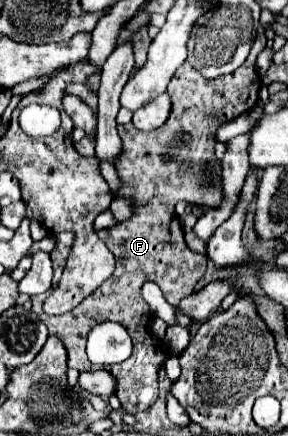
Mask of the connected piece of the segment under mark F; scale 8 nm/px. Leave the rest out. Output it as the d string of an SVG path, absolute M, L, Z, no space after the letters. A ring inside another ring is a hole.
M261 30L253 42L251 54L245 64L233 74L215 80L203 78L197 70L189 66L189 62L183 62L169 82L171 114L161 128L153 132L141 132L133 124L117 126L117 132L123 142L121 156L119 160L115 160L115 168L121 178L121 190L113 192L113 196L129 198L133 204L133 216L121 224L97 232L97 236L101 236L101 240L117 258L117 268L113 276L105 280L105 284L101 284L101 288L97 288L93 296L87 296L77 308L61 316L45 316L45 296L31 297L31 310L41 320L45 320L49 334L61 336L61 342L65 344L69 356L69 368L75 368L79 372L95 368L85 354L87 332L95 324L113 320L127 328L129 336L133 338L133 354L125 362L109 366L109 370L119 382L117 398L121 400L123 410L129 414L143 412L157 400L157 366L163 364L167 354L167 346L159 338L149 334L147 326L151 320L151 310L141 298L141 286L145 280L155 280L163 292L169 292L169 304L177 306L181 298L195 292L197 280L205 274L208 259L188 248L179 220L173 219L175 204L179 200L191 202L191 198L195 198L195 204L213 204L213 208L221 204L221 164L217 162L217 184L213 184L213 188L205 188L205 184L201 184L201 168L205 166L205 160L217 160L217 128L255 108L257 92L261 86L259 74L255 70L255 58L265 48L265 42L267 38Z

